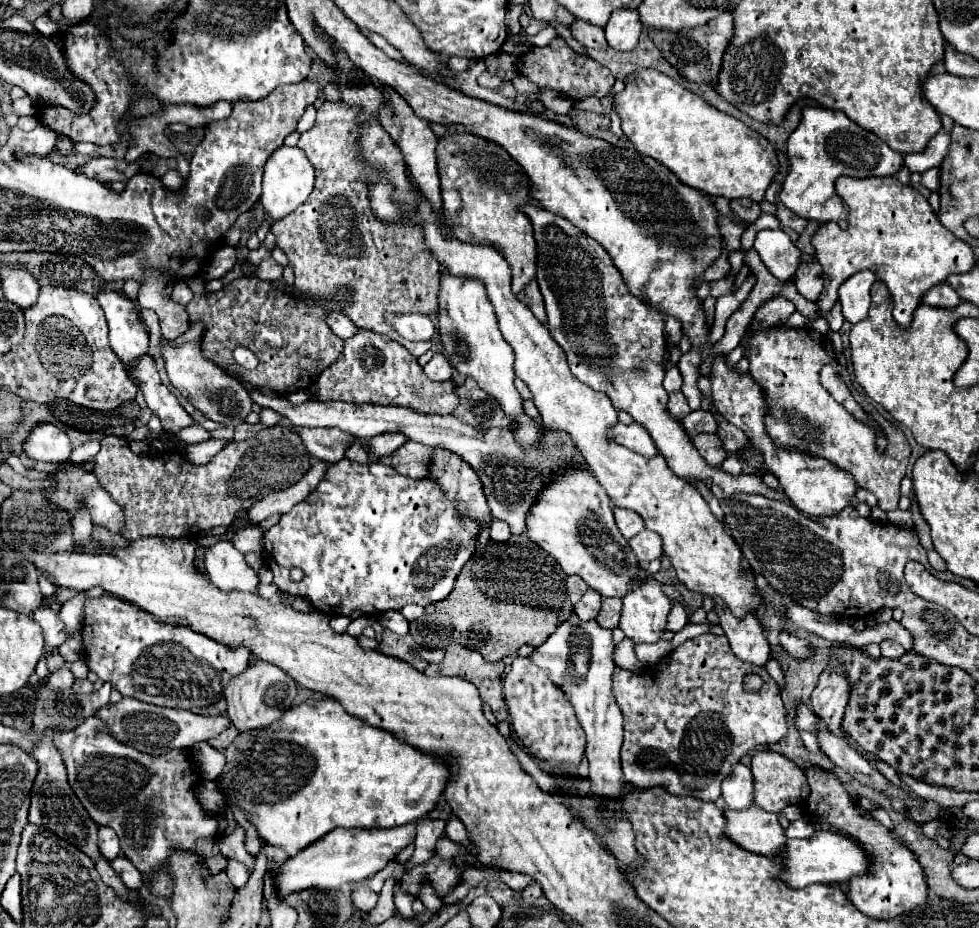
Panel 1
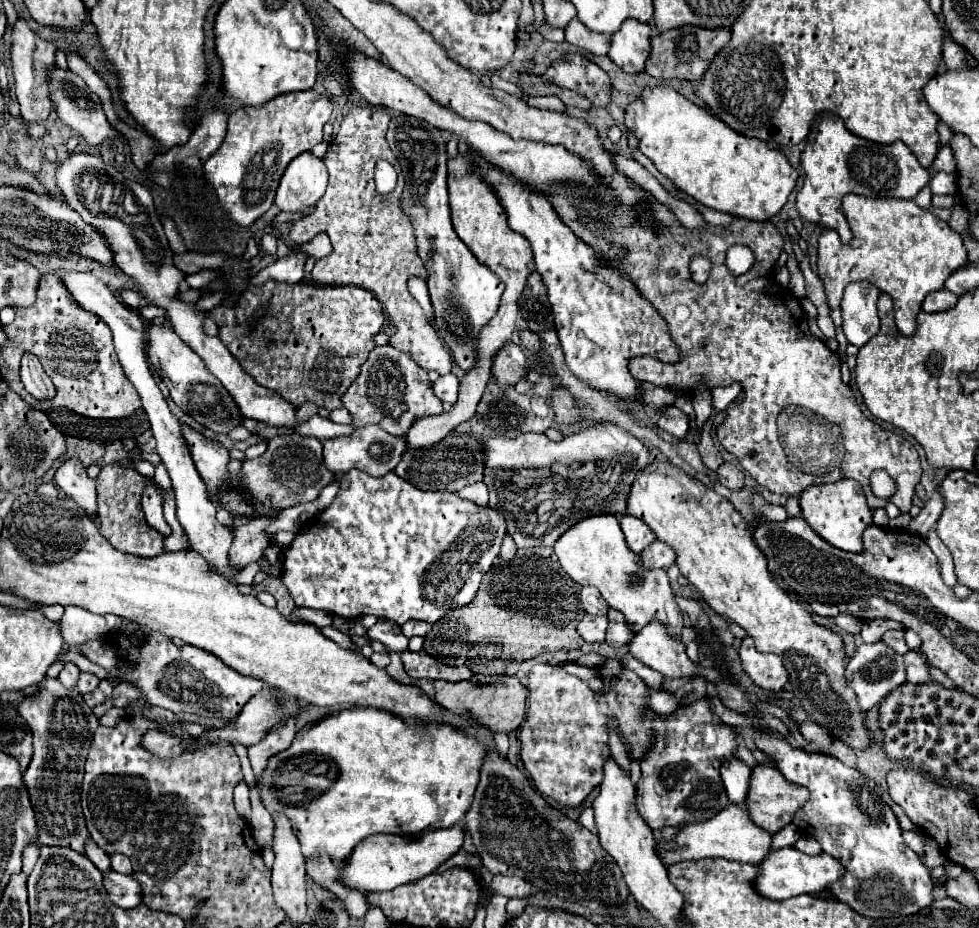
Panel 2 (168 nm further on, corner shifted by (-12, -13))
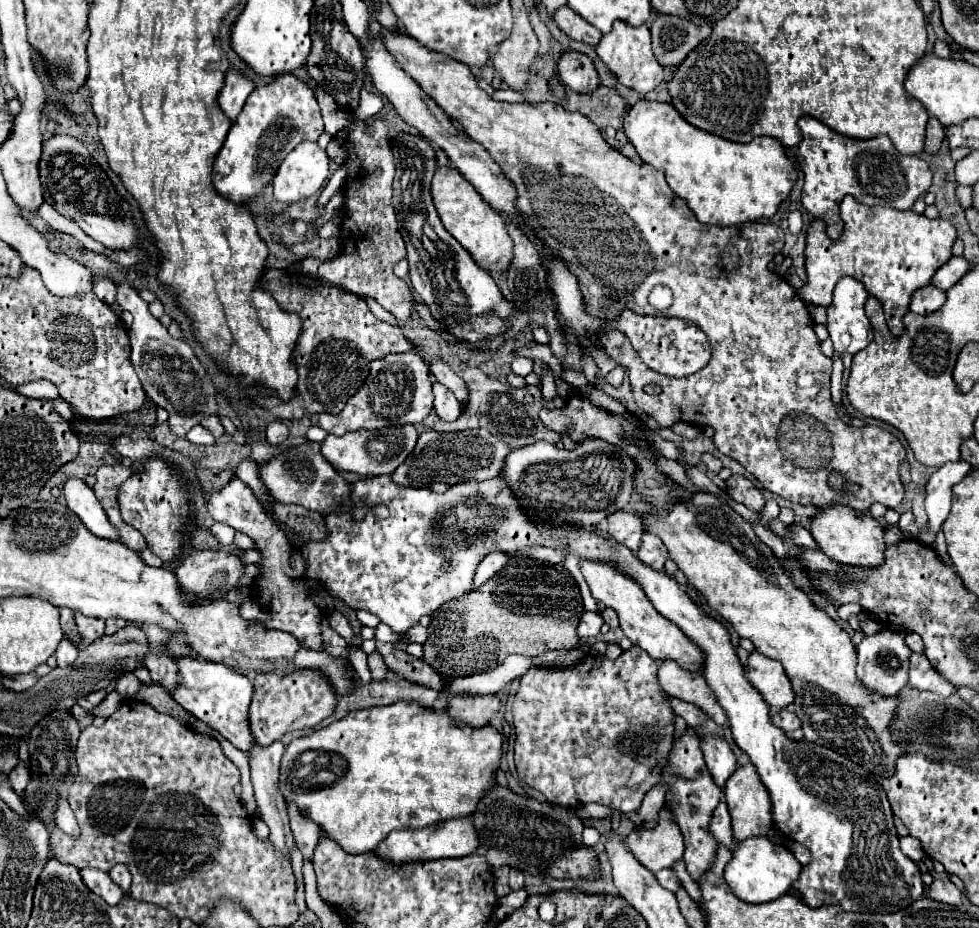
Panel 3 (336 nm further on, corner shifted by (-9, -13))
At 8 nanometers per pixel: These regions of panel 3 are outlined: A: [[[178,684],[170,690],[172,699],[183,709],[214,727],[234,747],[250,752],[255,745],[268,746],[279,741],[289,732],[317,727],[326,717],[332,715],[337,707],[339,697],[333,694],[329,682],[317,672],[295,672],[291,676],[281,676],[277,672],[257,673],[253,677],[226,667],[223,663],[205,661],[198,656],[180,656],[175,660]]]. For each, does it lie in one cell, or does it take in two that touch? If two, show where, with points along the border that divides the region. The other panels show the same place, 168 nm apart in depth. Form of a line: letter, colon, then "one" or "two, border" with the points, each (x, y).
A: two, border (252, 677), (253, 691), (248, 706), (248, 728), (255, 744)

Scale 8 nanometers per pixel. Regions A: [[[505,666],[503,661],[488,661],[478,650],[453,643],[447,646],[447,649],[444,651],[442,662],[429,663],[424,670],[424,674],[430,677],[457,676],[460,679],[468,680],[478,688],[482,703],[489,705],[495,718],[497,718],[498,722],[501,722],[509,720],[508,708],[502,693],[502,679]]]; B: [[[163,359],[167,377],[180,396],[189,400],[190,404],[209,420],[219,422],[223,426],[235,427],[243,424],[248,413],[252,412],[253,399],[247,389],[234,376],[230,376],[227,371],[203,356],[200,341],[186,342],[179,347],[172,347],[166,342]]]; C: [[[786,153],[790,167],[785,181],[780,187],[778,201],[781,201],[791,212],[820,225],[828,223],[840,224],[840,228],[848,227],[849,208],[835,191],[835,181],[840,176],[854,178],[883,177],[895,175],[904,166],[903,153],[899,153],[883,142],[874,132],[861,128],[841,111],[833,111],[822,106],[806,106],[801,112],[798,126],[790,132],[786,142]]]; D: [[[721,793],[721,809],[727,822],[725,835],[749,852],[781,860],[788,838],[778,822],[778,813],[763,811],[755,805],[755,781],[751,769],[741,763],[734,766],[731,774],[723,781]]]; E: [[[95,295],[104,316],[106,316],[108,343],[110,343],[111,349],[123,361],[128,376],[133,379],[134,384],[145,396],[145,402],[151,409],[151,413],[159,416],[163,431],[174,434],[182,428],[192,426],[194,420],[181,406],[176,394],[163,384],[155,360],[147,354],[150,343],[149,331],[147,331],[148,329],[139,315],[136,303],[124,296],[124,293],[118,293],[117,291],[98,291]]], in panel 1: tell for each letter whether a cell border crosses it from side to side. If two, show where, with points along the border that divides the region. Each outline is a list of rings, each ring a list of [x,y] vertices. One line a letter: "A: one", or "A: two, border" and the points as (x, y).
A: one
B: one
C: one
D: two, border (754, 805), (738, 810), (721, 806)
E: two, border (146, 353), (132, 365), (133, 376), (137, 380), (137, 384)

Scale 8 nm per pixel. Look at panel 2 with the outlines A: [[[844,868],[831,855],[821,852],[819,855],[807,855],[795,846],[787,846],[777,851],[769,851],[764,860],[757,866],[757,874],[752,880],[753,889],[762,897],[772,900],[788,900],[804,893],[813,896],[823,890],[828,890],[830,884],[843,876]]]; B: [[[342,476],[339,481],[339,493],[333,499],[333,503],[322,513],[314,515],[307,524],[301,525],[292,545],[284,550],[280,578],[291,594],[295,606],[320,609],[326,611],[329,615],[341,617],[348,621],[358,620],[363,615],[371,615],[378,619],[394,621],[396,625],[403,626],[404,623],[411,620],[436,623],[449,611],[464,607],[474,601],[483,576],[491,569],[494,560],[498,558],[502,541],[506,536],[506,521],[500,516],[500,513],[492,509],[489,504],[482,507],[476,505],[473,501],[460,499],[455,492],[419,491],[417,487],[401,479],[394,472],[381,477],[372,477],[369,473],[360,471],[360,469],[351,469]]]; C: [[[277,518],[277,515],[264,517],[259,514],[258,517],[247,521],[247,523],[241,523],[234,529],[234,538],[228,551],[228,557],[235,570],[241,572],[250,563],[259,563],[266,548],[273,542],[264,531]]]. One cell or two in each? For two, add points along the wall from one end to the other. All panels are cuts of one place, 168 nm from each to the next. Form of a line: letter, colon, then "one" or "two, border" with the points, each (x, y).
A: one
B: one
C: one

